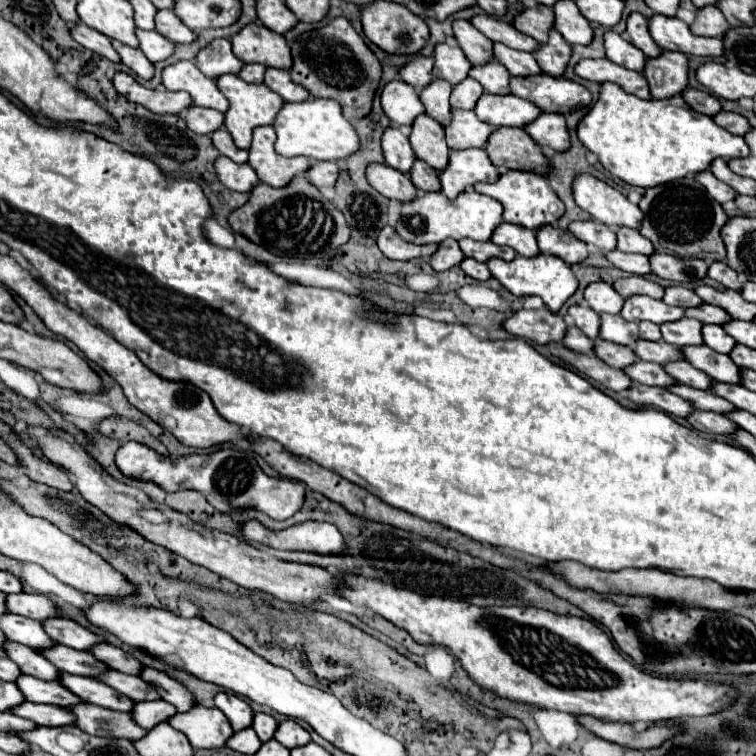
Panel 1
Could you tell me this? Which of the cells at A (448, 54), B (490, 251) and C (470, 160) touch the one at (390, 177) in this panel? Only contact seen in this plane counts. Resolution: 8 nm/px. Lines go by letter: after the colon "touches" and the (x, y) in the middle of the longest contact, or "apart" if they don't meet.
A: apart
B: apart
C: apart

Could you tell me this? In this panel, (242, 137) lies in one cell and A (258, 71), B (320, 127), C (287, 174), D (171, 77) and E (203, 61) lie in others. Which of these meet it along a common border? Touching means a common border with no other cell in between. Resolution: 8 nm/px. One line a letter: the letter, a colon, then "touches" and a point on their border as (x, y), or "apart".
A: touches (248, 81)
B: touches (277, 113)
C: touches (252, 133)
D: touches (223, 95)
E: touches (227, 73)

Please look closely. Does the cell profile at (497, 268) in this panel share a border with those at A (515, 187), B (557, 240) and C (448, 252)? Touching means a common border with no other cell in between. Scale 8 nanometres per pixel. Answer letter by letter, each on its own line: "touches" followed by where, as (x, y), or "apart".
A: apart
B: touches (557, 257)
C: apart

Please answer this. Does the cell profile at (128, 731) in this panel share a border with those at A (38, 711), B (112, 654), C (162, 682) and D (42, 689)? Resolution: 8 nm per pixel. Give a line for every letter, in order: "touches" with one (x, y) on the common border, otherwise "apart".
A: touches (73, 715)
B: apart
C: apart
D: touches (75, 704)

